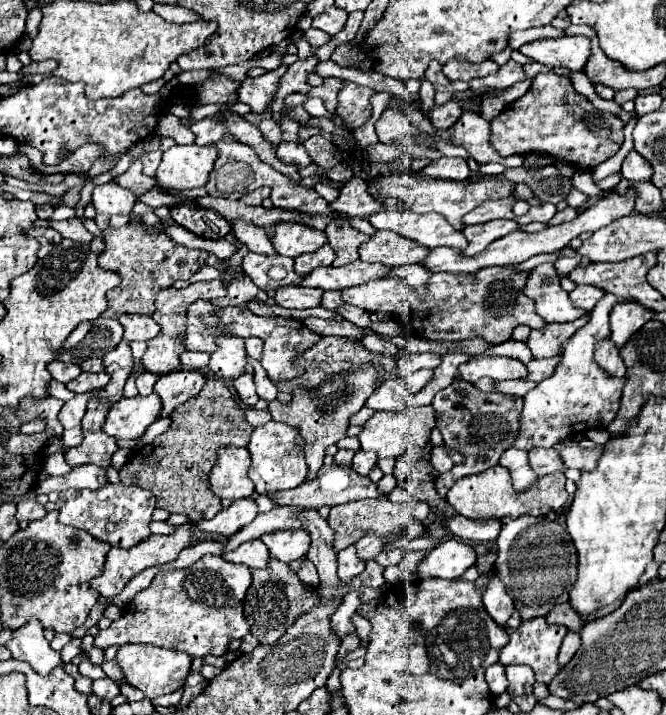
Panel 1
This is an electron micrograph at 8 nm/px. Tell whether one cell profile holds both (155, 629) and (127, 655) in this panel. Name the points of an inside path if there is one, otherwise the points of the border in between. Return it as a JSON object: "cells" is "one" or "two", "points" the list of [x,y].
{"cells":"two","points":[[119,647],[124,644],[153,644],[162,648],[185,652],[193,659]]}

